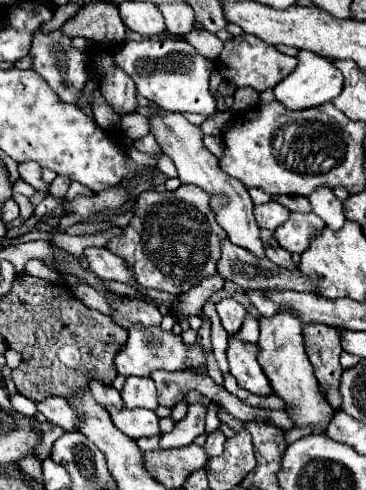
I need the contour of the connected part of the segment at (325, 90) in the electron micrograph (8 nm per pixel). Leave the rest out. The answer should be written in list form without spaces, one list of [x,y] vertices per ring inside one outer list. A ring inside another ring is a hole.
[[[299,51],[297,55],[299,63],[291,75],[287,75],[277,87],[273,89],[275,99],[289,111],[301,111],[301,109],[311,109],[319,107],[331,99],[335,99],[341,89],[343,89],[343,75],[337,67],[333,67],[325,57],[313,53],[313,51]]]

